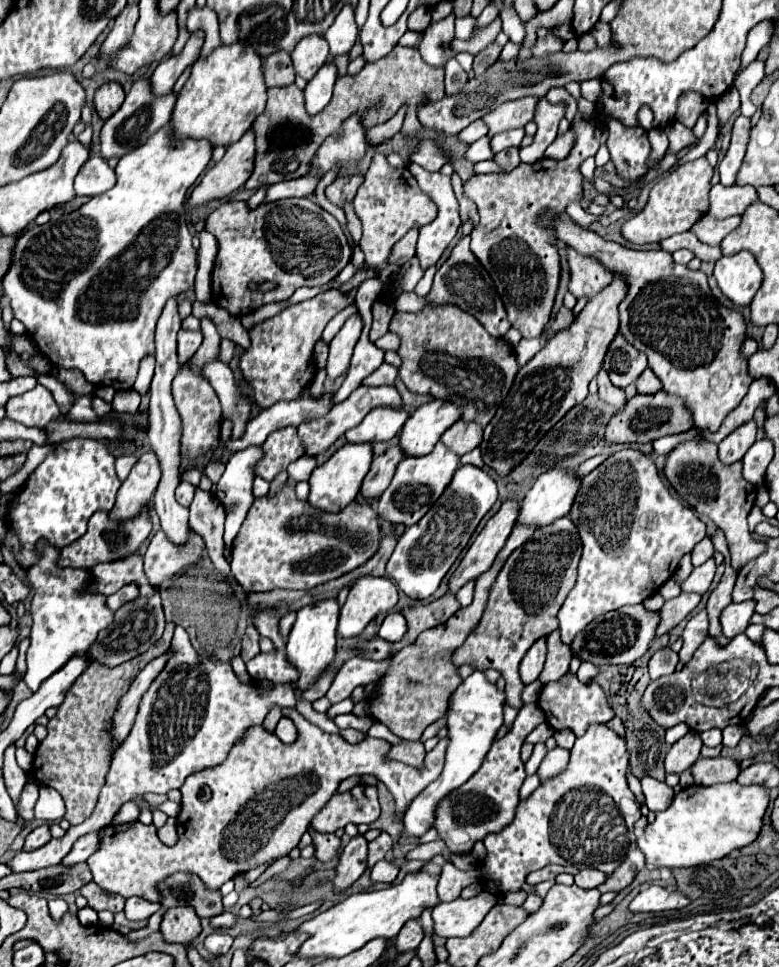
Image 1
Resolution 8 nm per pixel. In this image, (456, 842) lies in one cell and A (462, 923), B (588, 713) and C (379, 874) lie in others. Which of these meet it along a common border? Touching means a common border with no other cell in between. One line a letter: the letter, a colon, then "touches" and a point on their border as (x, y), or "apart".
A: apart
B: touches (542, 711)
C: apart

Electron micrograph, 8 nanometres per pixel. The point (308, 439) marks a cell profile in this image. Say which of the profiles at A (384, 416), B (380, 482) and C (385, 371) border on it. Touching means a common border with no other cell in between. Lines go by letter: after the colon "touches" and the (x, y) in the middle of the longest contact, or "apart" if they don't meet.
A: touches (371, 410)
B: apart
C: touches (378, 385)

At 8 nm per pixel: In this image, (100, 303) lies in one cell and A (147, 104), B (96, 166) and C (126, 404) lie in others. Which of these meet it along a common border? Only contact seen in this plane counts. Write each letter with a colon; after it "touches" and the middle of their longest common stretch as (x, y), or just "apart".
A: touches (146, 140)
B: touches (107, 190)
C: touches (124, 390)

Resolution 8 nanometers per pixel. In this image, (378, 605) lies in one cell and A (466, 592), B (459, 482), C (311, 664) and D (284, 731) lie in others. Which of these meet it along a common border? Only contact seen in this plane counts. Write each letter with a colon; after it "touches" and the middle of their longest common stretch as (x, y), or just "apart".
A: apart
B: touches (392, 582)
C: touches (337, 623)
D: apart

